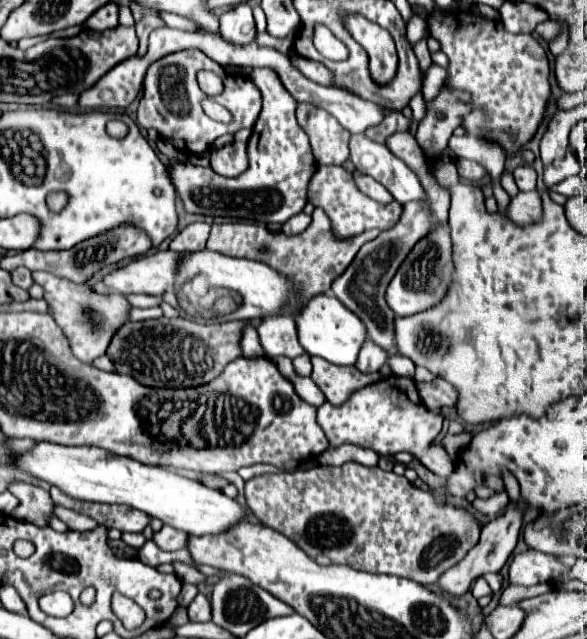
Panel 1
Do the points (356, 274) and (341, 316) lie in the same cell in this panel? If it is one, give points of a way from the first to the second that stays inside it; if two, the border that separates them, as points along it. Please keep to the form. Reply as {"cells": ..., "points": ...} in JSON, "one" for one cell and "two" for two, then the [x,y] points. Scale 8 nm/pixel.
{"cells":"two","points":[[329,293],[339,299],[349,311],[353,311],[361,319],[365,324],[368,338]]}

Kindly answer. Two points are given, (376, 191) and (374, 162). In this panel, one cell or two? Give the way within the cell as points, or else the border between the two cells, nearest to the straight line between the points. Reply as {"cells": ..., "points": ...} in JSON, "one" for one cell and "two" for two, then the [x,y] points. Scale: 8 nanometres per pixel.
{"cells":"two","points":[[356,172],[377,180],[393,195],[395,201]]}

